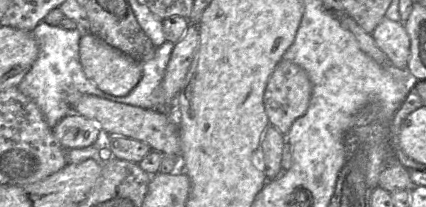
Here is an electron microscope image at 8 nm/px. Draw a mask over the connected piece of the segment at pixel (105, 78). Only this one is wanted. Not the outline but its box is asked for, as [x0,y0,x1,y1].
[79,32,142,96]

